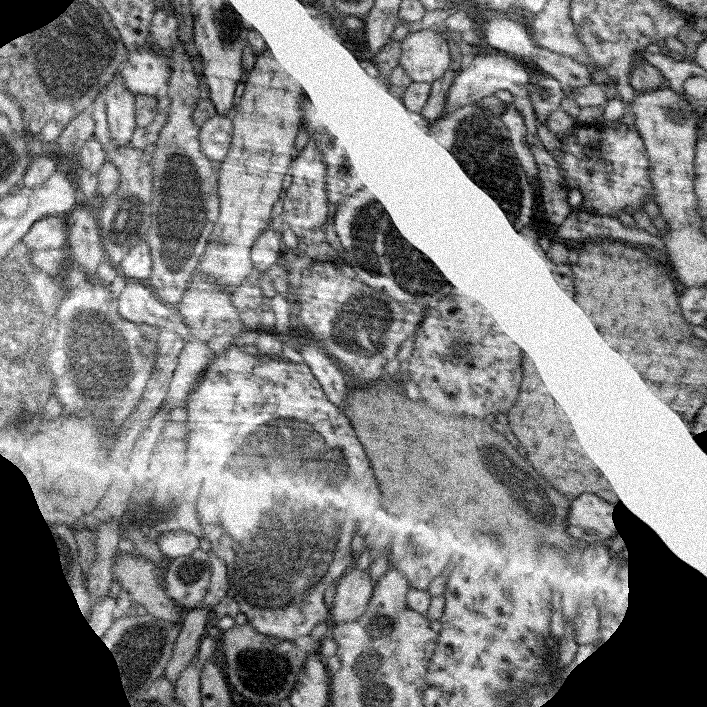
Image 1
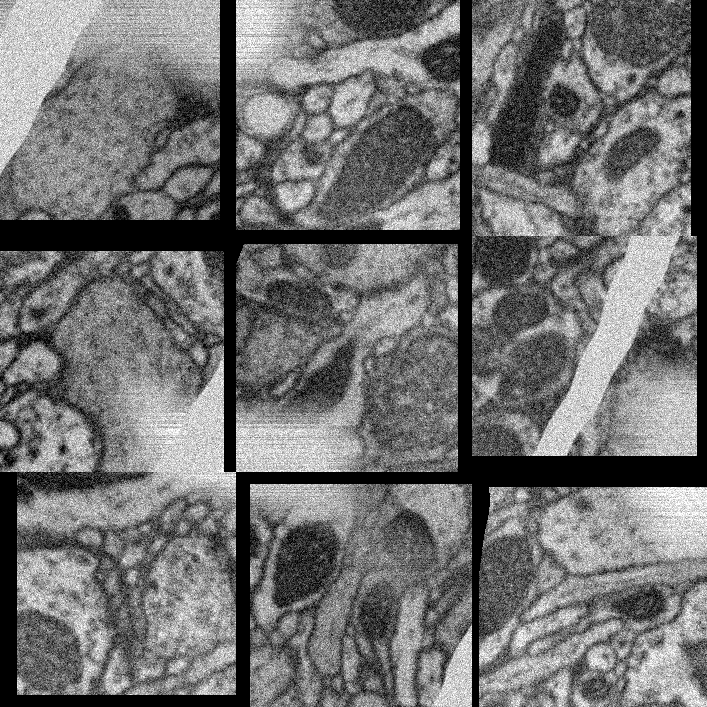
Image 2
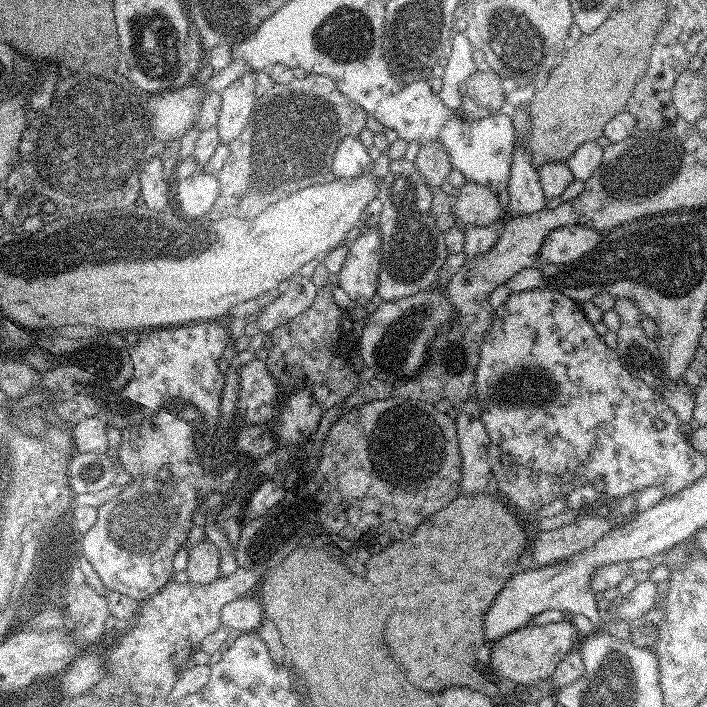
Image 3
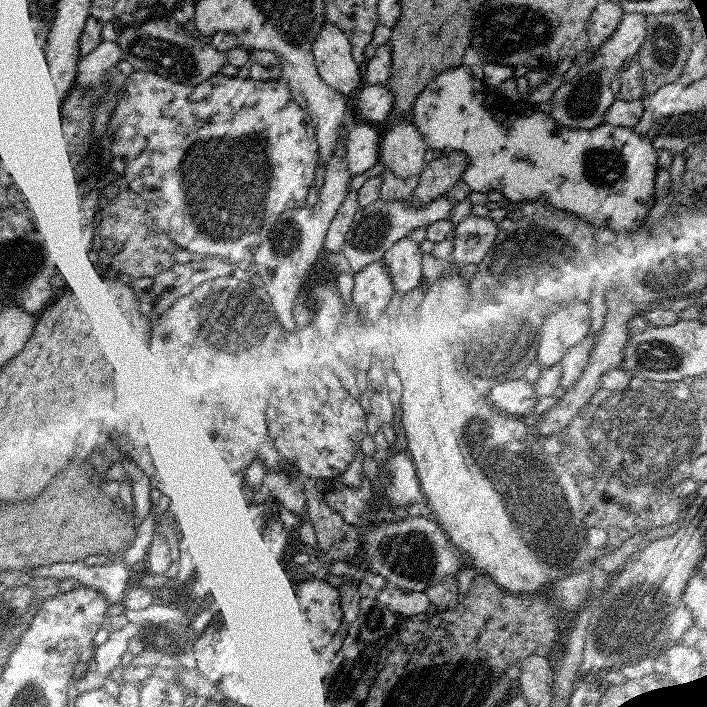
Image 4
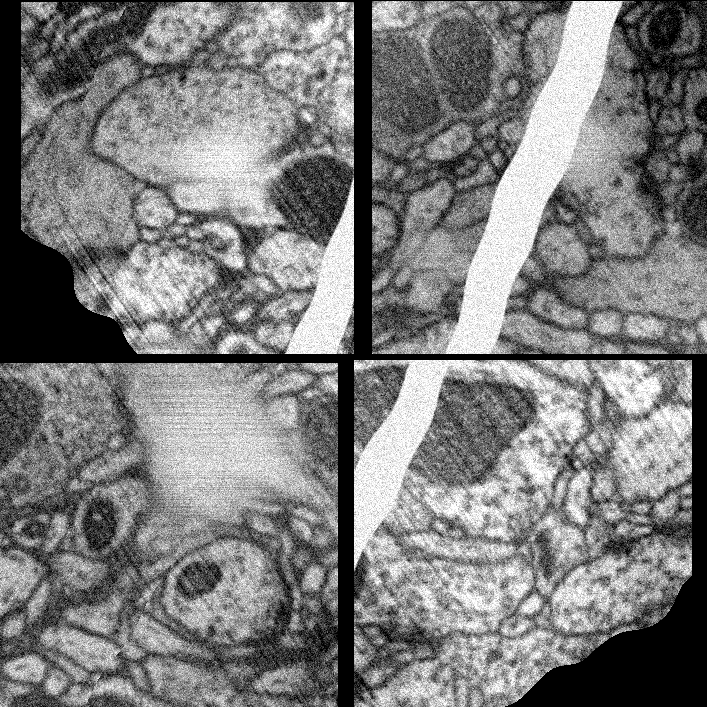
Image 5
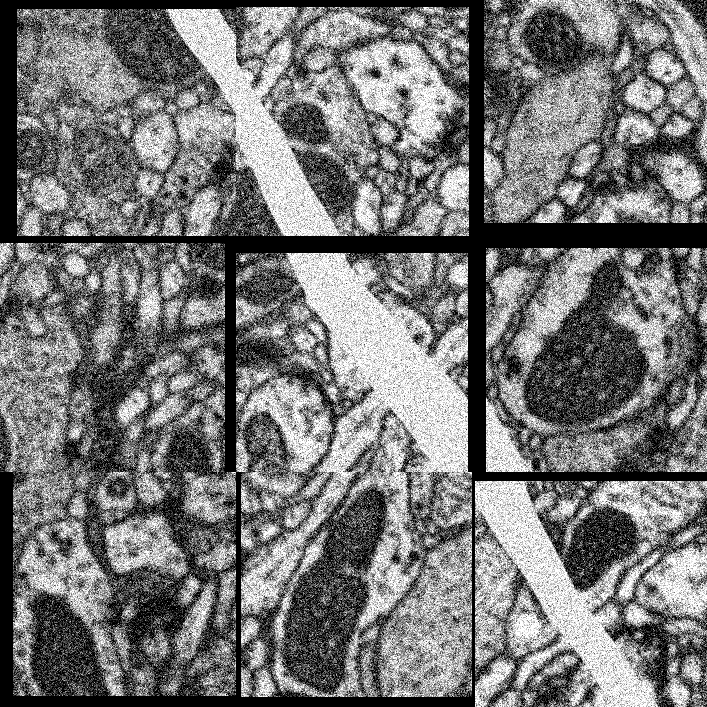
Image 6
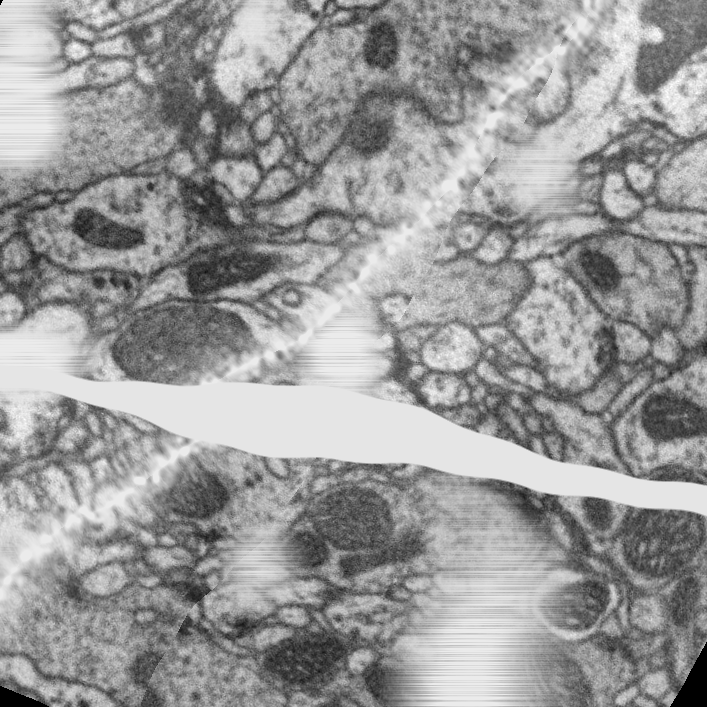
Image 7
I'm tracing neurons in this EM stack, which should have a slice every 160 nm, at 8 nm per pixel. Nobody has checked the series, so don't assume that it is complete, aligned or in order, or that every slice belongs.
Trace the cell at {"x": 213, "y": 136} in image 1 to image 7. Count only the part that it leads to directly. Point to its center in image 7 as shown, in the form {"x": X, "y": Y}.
{"x": 394, "y": 392}

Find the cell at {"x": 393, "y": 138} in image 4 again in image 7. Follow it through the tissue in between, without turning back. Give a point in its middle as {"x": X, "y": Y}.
{"x": 454, "y": 347}

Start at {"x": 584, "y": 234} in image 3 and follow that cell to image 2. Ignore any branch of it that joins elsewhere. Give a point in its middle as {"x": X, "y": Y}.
{"x": 672, "y": 296}

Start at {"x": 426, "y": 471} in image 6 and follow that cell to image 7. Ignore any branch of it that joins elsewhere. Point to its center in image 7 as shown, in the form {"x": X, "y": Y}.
{"x": 274, "y": 183}

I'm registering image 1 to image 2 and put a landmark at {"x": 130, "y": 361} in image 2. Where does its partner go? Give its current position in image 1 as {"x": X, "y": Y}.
{"x": 465, "y": 488}

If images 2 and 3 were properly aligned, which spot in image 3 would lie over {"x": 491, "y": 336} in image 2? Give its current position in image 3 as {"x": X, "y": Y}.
{"x": 407, "y": 326}

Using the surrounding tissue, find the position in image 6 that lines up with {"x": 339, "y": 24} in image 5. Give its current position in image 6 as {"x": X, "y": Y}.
{"x": 520, "y": 420}

